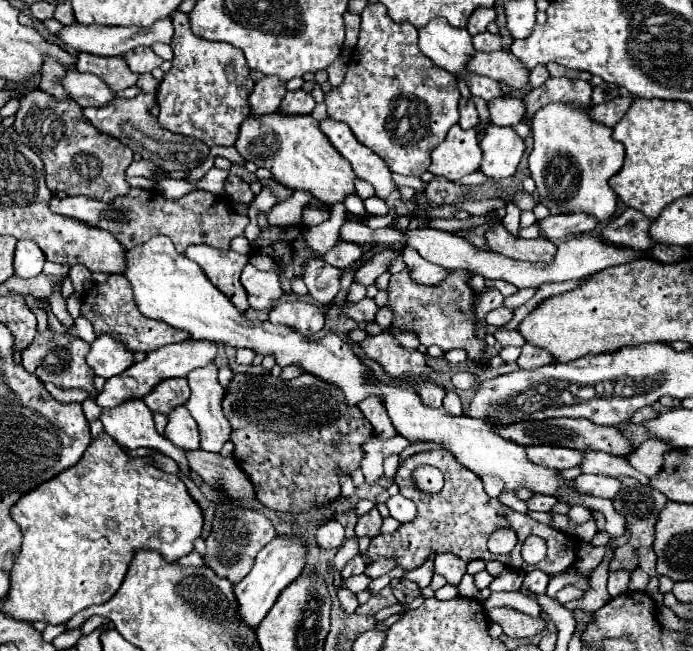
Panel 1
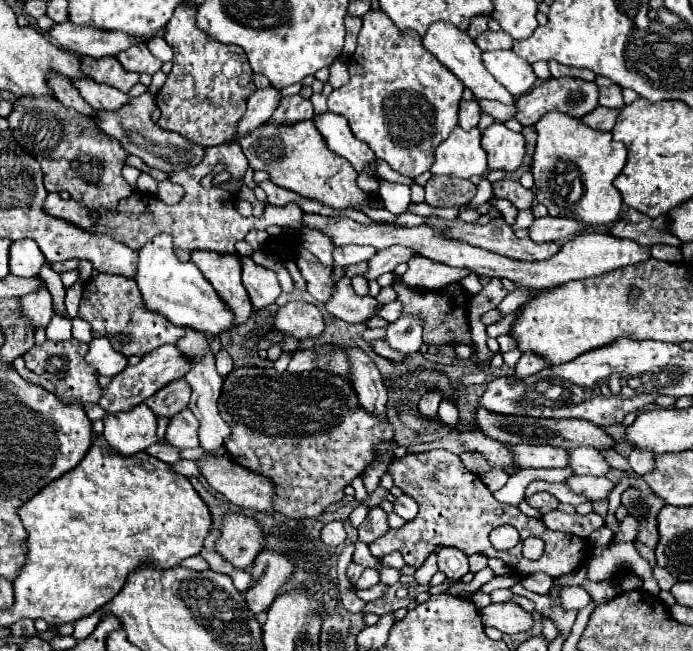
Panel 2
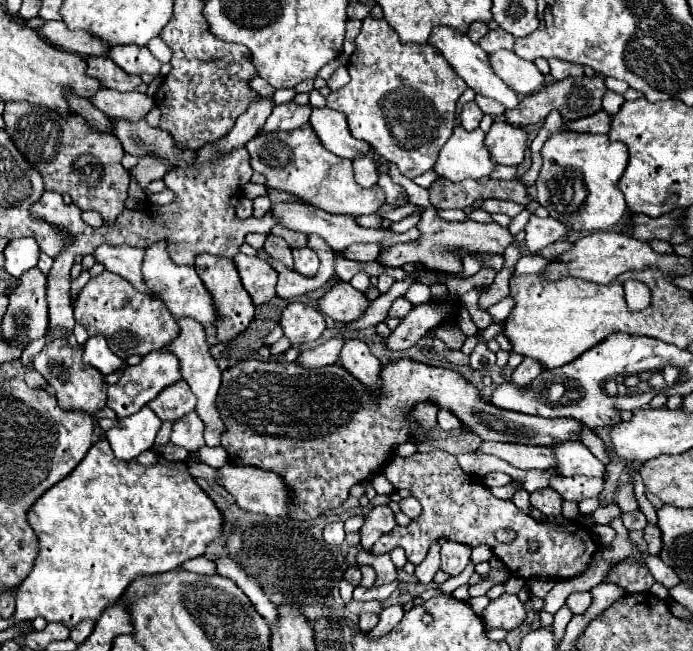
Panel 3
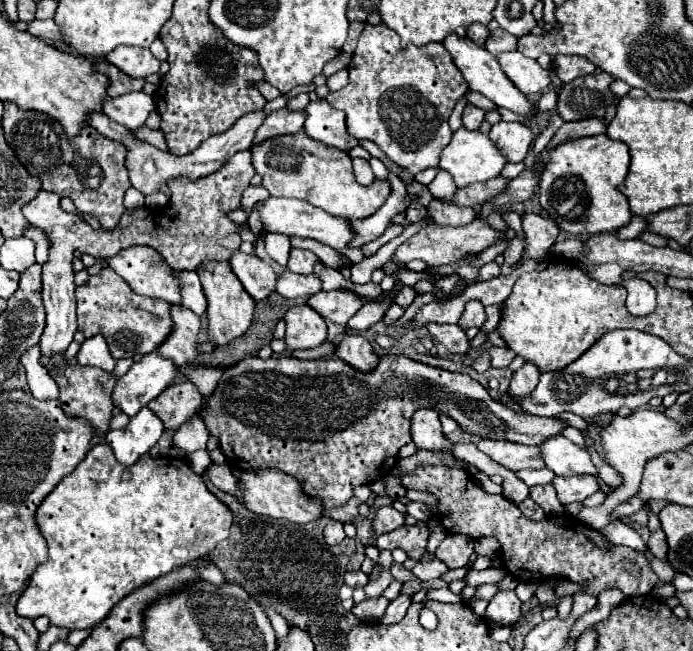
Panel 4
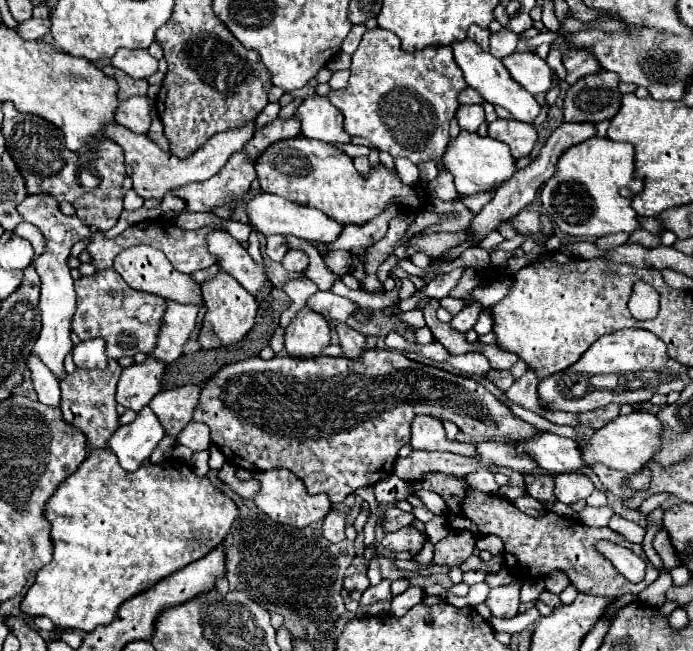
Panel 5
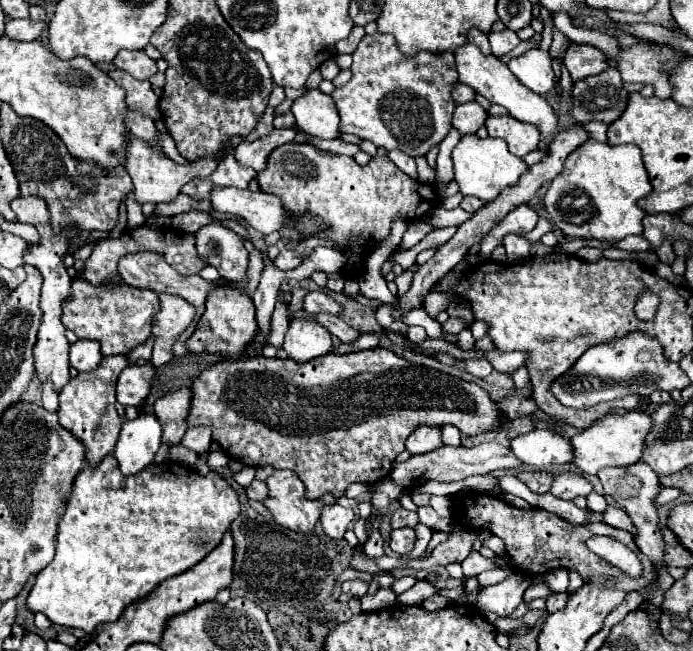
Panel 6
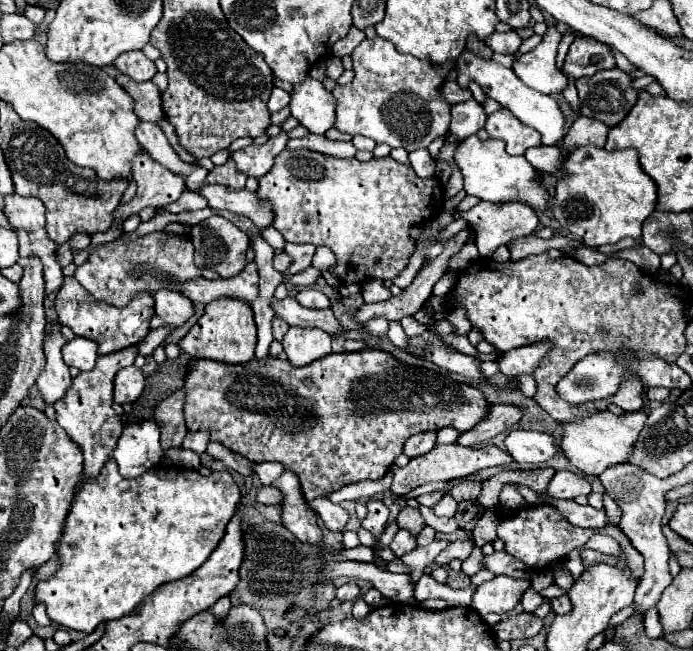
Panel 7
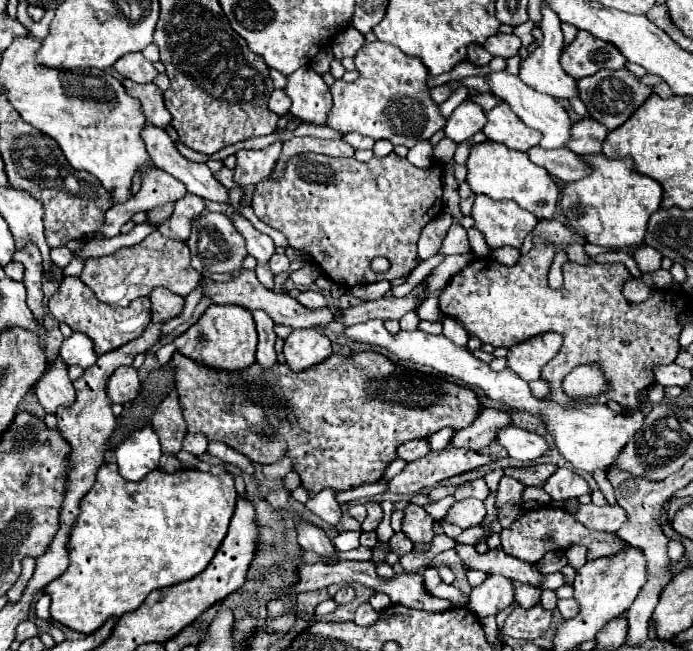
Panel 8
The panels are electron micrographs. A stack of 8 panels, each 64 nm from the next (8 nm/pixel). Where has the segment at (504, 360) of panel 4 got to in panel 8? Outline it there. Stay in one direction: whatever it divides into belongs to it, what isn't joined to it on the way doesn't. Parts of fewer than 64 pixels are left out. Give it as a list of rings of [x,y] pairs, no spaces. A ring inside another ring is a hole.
[[[556,332],[534,336],[532,340],[526,340],[524,344],[516,344],[508,350],[506,368],[510,368],[526,382],[538,380],[542,366],[550,362],[552,356],[556,356],[560,344],[562,344],[562,336],[556,336]]]

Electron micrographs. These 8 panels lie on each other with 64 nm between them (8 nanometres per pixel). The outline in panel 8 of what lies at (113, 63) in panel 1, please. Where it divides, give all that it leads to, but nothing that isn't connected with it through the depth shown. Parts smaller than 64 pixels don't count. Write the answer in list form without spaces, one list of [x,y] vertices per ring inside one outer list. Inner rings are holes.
[[[122,80],[122,86],[126,88],[126,92],[140,100],[140,108],[146,116],[146,120],[154,126],[160,126],[160,128],[166,128],[166,124],[172,120],[170,112],[164,108],[164,102],[162,102],[162,90],[156,86],[156,84],[136,84],[132,80]]]

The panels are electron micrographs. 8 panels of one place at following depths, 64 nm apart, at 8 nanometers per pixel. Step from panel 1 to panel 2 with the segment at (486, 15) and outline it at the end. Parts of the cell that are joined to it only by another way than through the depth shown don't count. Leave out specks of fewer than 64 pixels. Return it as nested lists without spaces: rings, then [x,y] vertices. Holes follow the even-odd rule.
[[[488,14],[488,16],[474,16],[474,20],[472,20],[470,26],[468,26],[470,38],[476,38],[476,36],[482,34],[484,30],[488,30],[488,20],[490,20],[490,14]]]

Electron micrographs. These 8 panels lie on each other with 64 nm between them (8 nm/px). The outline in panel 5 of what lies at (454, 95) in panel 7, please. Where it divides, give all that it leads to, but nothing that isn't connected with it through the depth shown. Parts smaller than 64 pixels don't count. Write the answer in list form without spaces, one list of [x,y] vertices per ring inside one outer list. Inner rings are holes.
[[[466,88],[464,92],[460,92],[458,100],[460,100],[460,104],[480,104],[480,106],[484,104],[484,98],[472,88]]]

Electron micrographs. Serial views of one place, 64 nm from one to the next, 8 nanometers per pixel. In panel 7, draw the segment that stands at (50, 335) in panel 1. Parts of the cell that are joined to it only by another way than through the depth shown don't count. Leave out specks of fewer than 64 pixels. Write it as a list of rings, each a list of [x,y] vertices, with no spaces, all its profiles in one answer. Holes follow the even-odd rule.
[[[124,348],[124,352],[116,352],[116,356],[98,356],[96,368],[90,372],[80,372],[74,380],[68,392],[54,404],[56,408],[56,420],[66,430],[66,434],[82,448],[84,454],[84,478],[98,476],[104,462],[110,458],[112,450],[116,448],[116,442],[122,434],[122,422],[120,416],[114,412],[112,404],[112,392],[114,392],[114,376],[120,368],[126,368],[136,358],[136,348]]]

